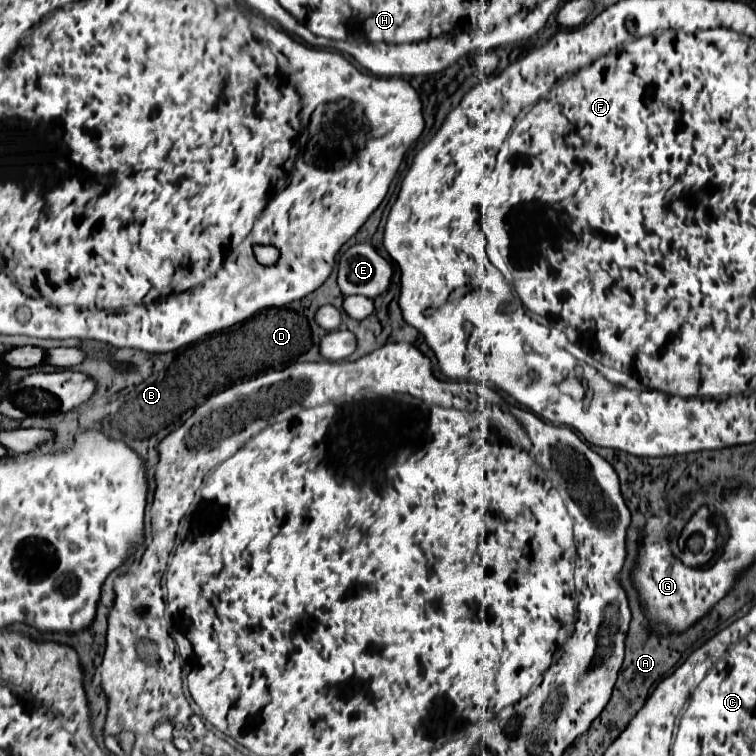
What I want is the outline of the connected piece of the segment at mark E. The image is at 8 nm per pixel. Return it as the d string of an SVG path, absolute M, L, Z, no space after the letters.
M369 242L347 248L337 266L337 284L343 294L361 294L375 298L383 294L391 282L393 270Z

